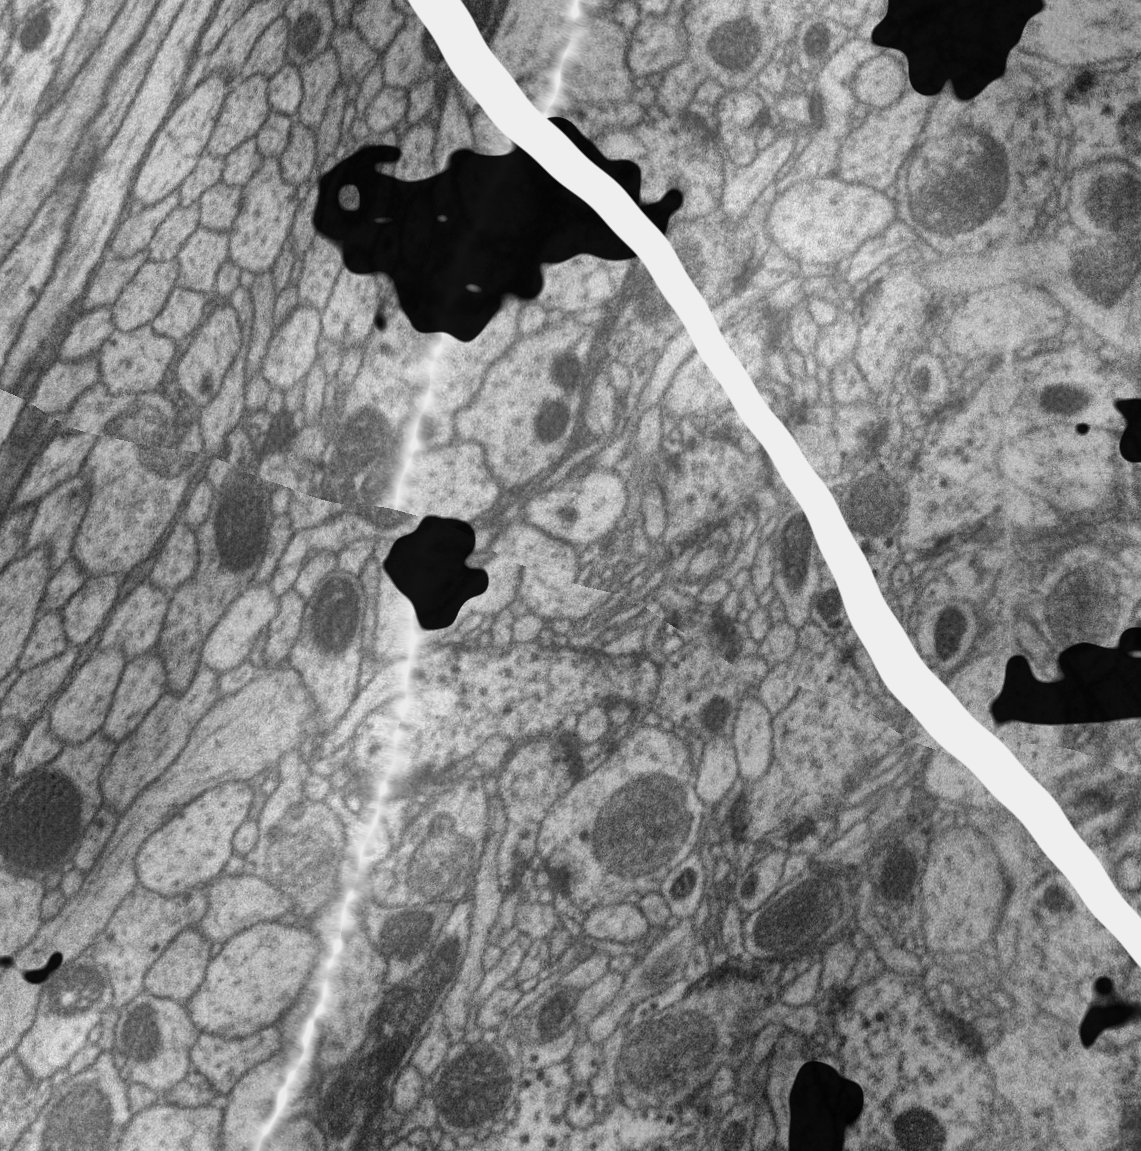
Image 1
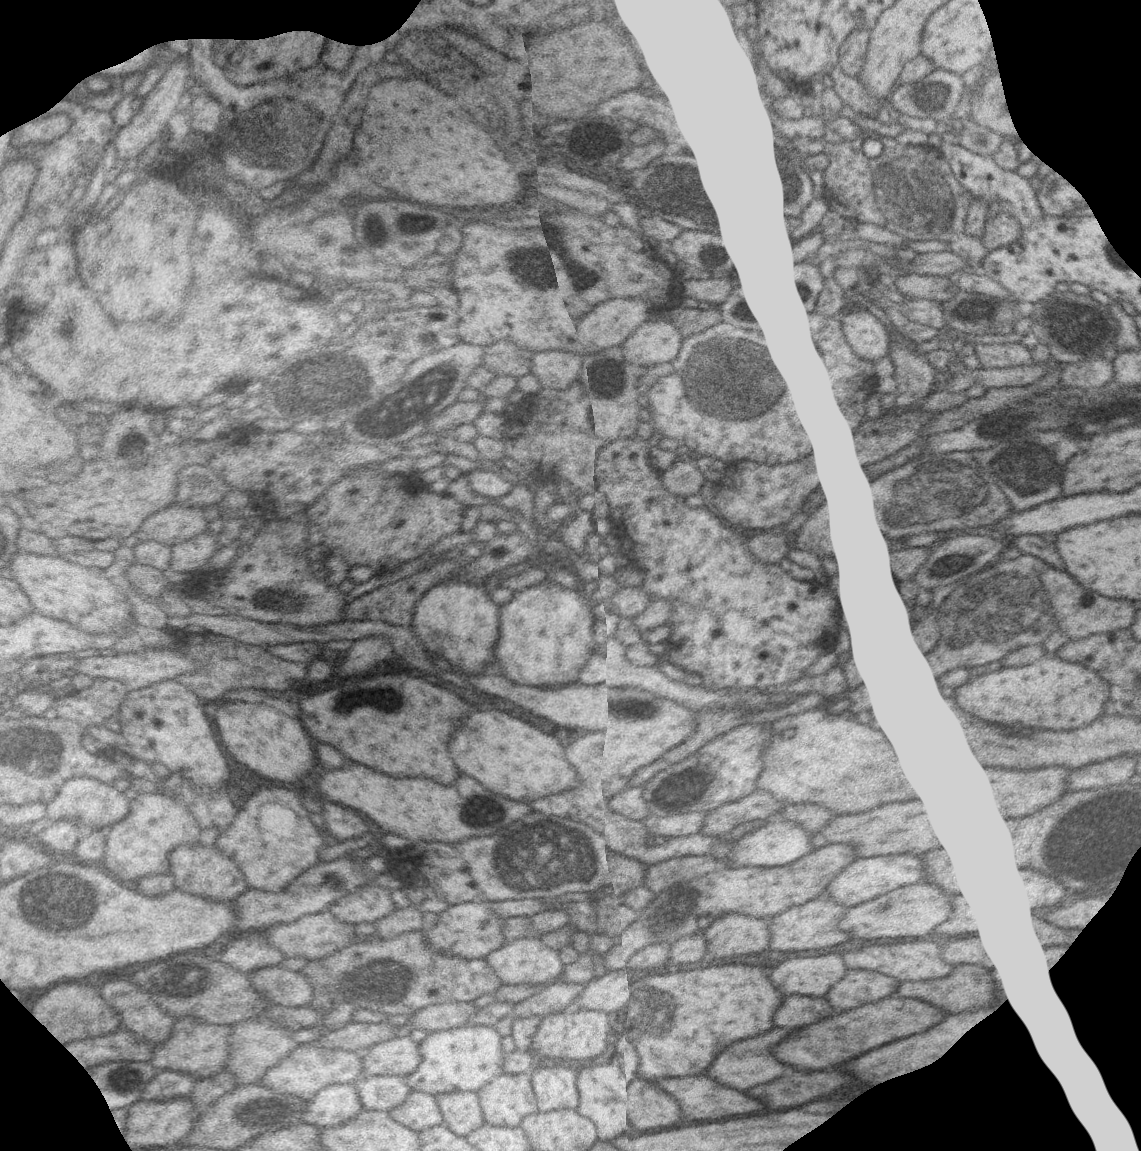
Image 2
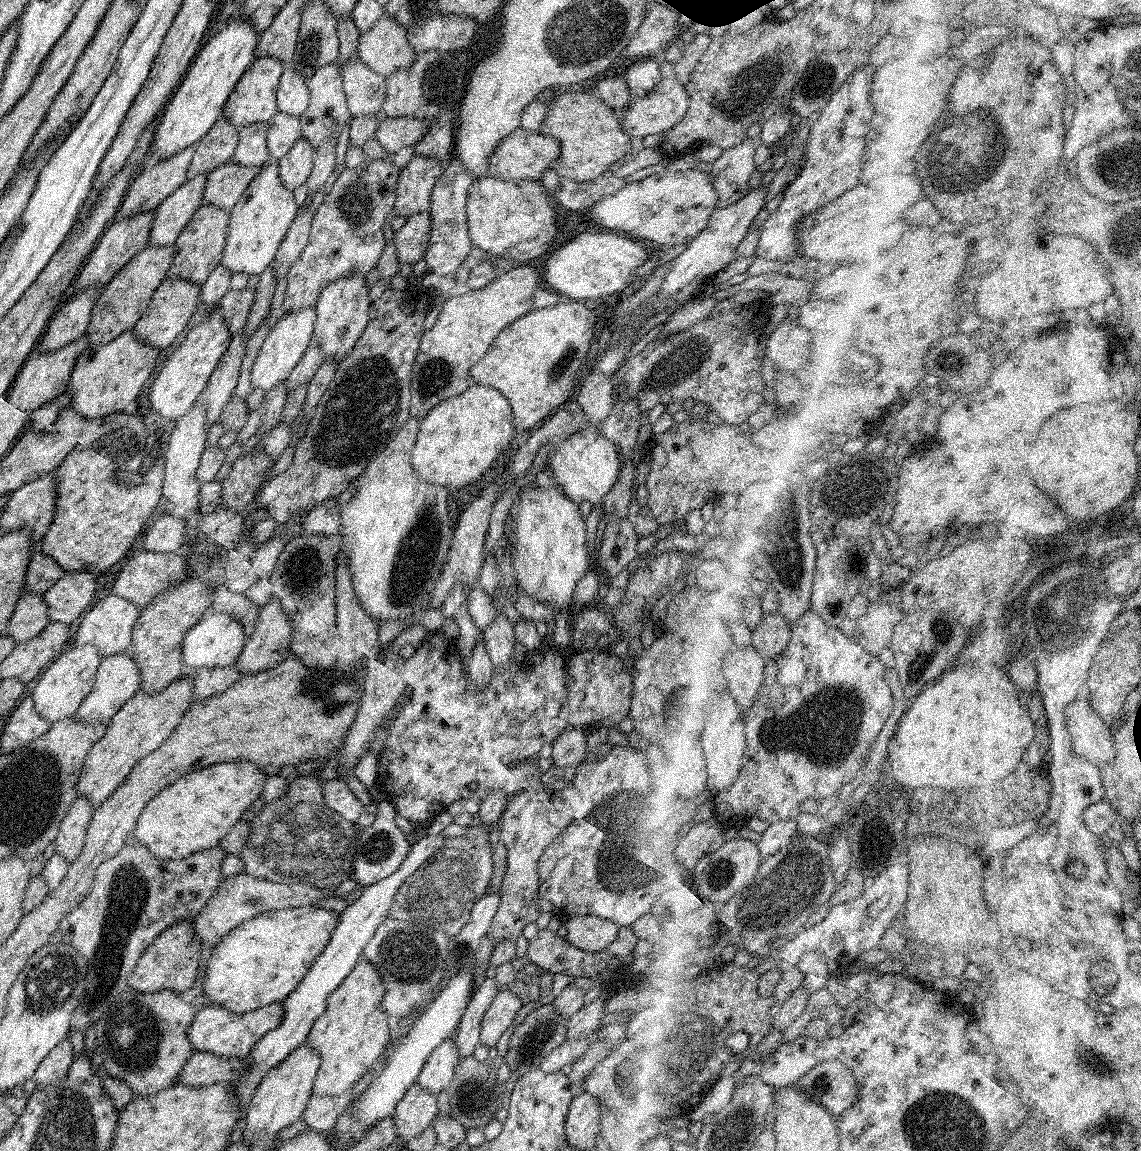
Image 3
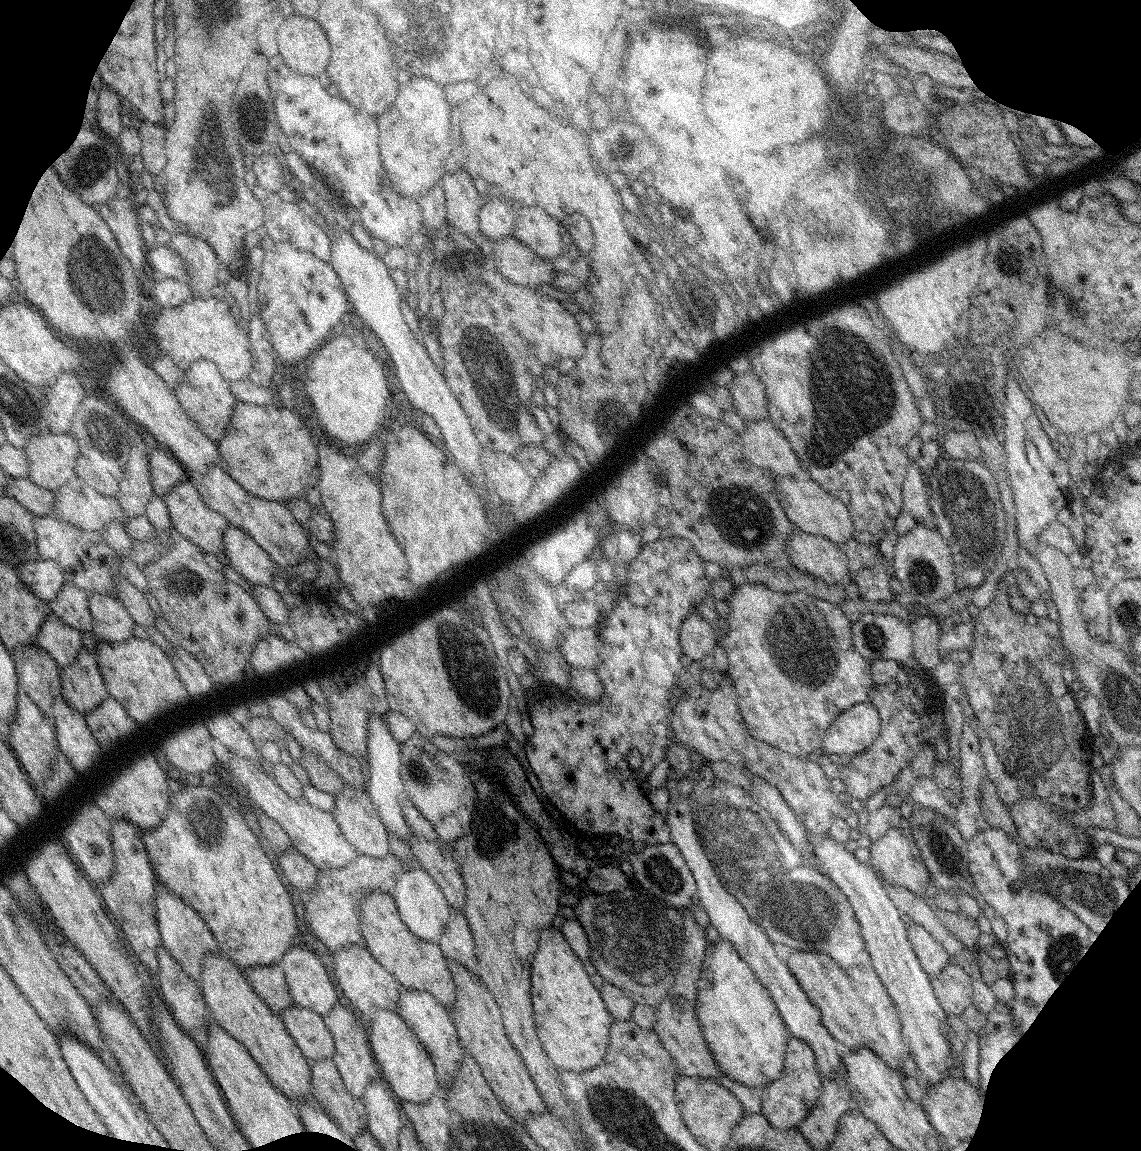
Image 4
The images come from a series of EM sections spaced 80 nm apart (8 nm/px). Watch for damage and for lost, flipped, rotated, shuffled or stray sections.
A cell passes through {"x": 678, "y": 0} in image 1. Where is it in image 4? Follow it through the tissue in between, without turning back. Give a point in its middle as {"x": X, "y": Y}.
{"x": 202, "y": 265}

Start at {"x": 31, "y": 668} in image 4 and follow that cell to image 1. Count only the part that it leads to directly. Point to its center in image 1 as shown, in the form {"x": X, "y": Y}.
{"x": 209, "y": 172}

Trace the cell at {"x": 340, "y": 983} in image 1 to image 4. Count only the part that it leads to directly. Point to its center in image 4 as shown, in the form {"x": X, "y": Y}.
{"x": 856, "y": 1008}

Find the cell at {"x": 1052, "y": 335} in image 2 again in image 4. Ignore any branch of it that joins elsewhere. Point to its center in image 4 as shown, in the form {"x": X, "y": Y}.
{"x": 966, "y": 928}

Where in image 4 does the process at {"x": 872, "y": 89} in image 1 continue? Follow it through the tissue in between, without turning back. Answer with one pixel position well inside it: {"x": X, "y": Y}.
{"x": 305, "y": 48}

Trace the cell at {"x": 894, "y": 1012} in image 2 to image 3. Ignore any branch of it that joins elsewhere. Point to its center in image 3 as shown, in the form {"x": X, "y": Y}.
{"x": 2, "y": 567}

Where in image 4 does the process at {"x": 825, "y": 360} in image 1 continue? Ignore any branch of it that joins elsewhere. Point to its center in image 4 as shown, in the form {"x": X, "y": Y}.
{"x": 534, "y": 227}

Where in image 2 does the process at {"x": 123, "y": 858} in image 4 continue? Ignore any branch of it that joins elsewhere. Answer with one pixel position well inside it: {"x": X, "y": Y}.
{"x": 702, "y": 1098}

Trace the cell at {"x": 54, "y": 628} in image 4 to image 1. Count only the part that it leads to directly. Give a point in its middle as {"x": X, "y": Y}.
{"x": 241, "y": 164}

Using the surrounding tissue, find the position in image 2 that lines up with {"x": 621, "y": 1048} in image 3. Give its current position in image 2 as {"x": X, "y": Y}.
{"x": 924, "y": 240}

